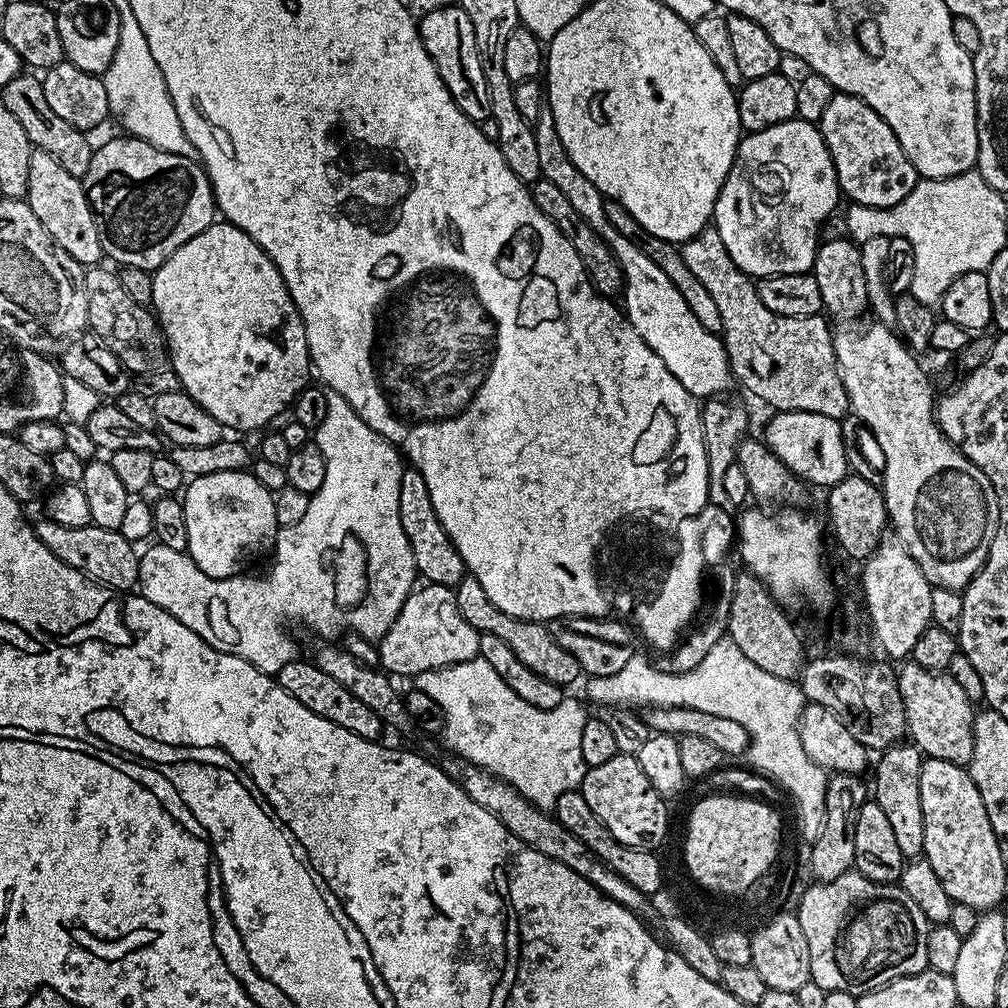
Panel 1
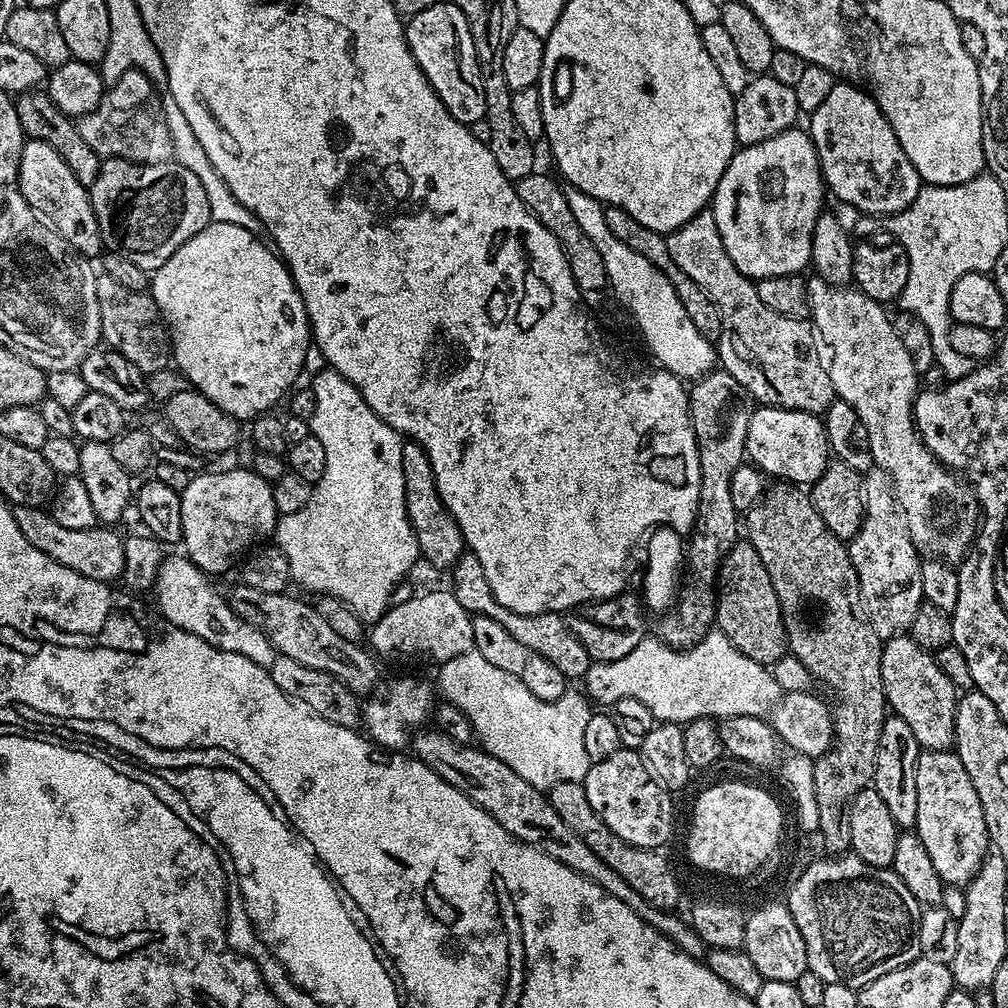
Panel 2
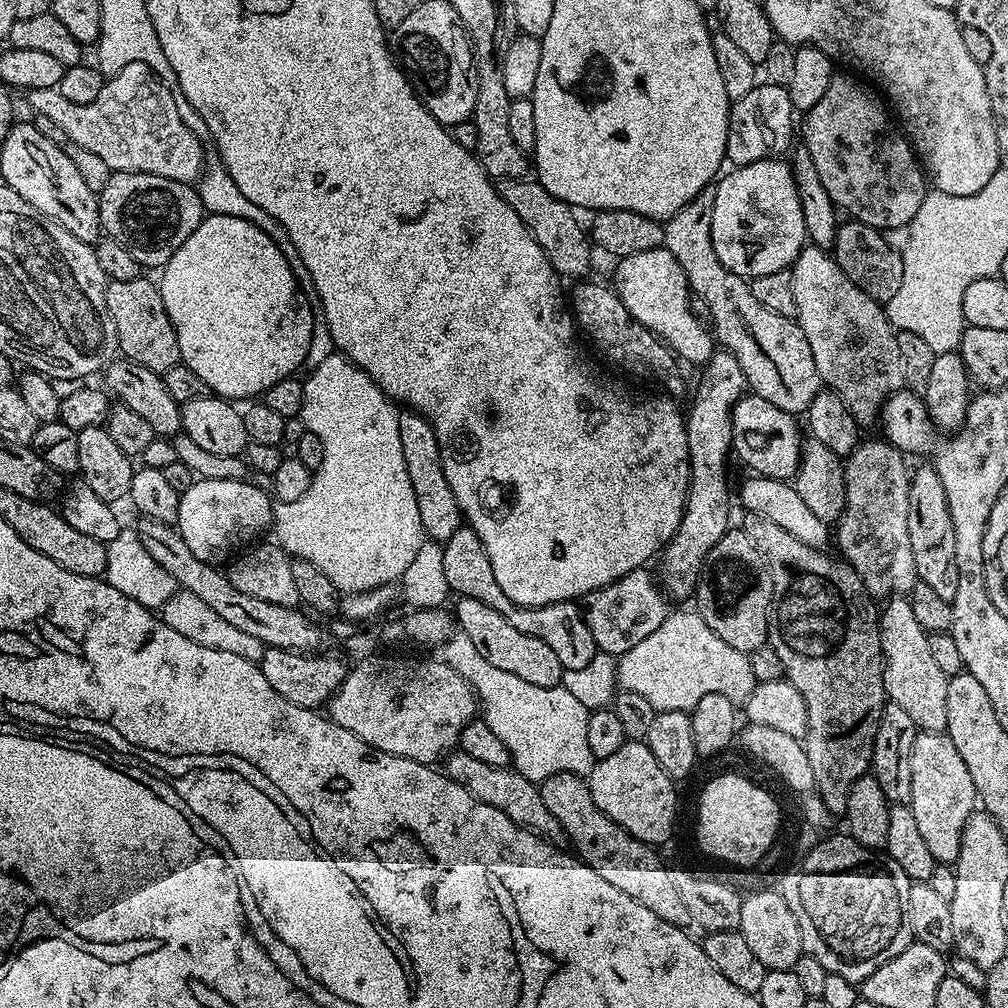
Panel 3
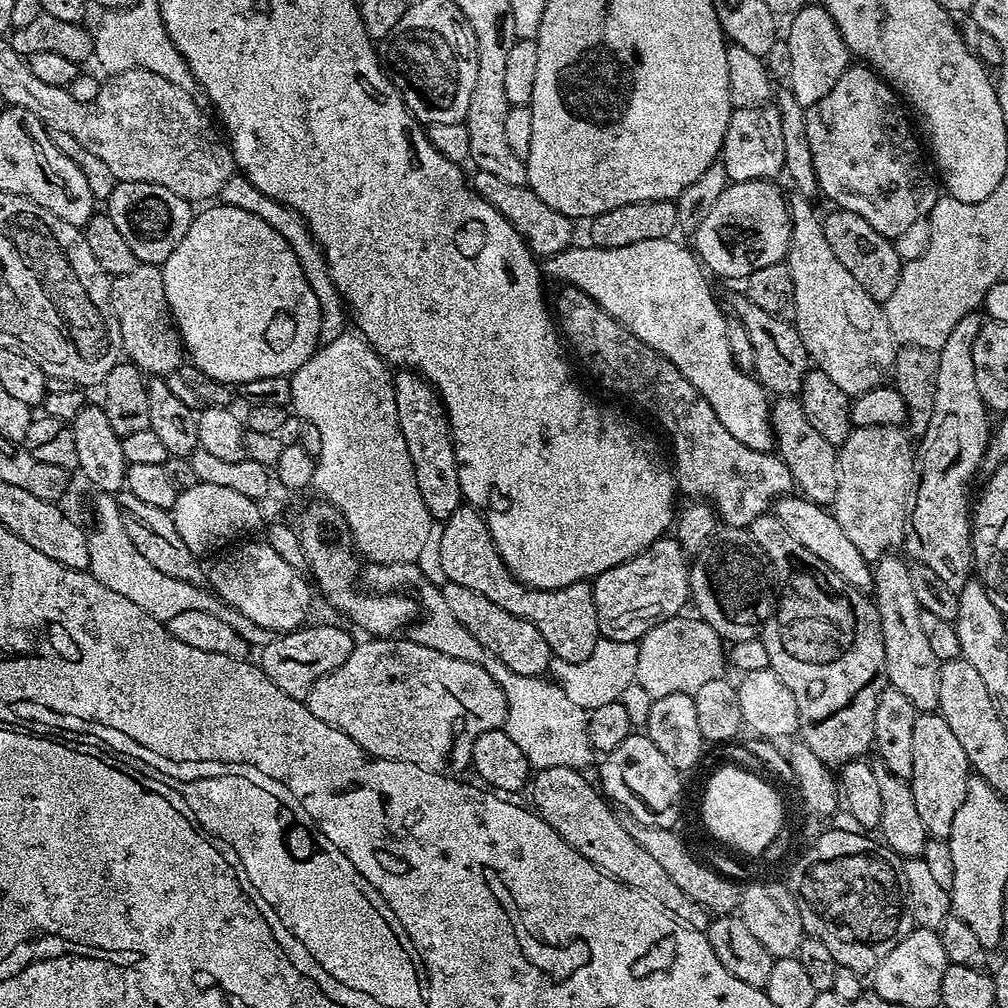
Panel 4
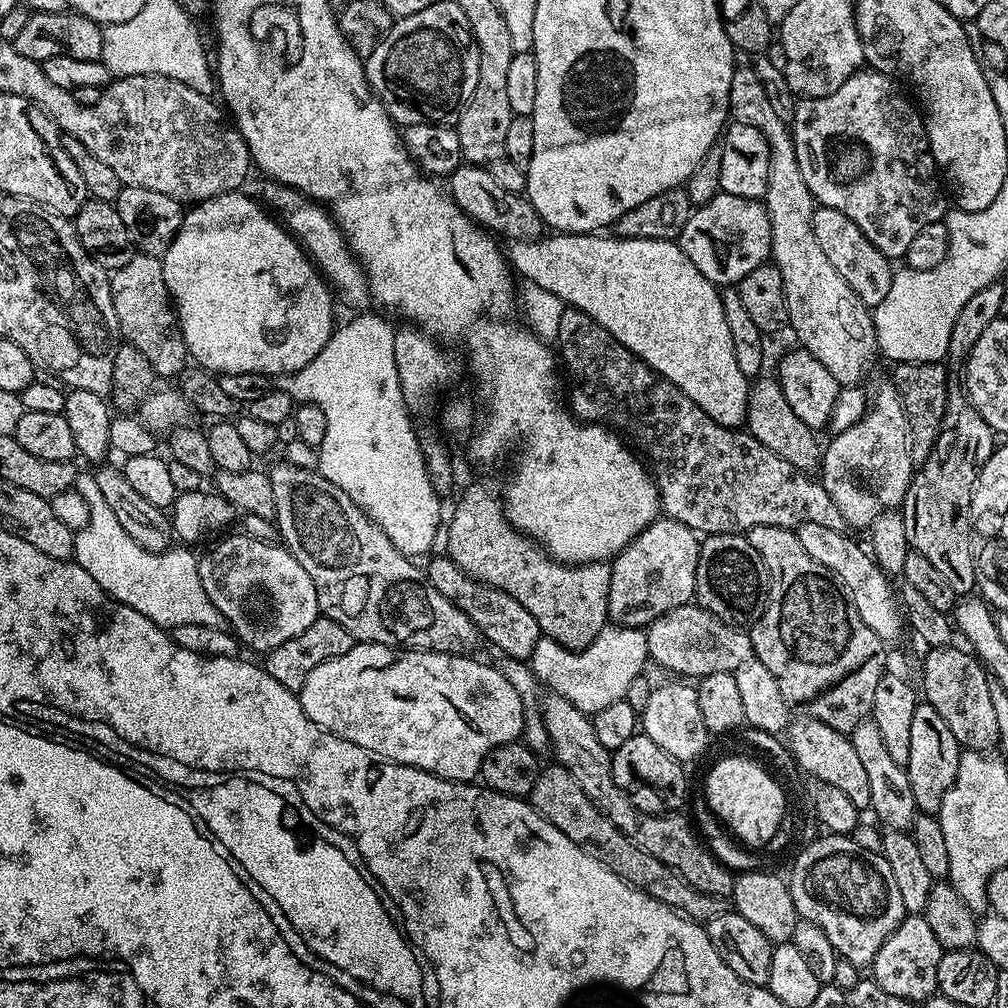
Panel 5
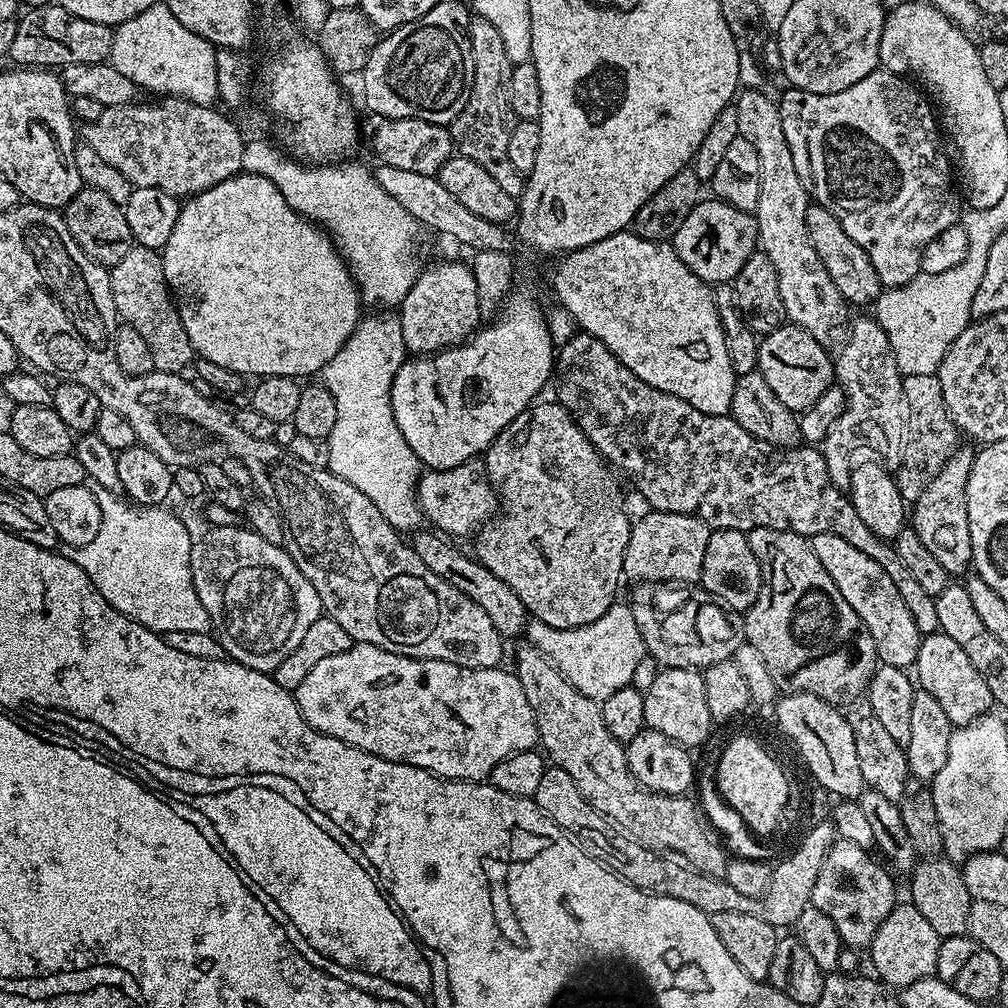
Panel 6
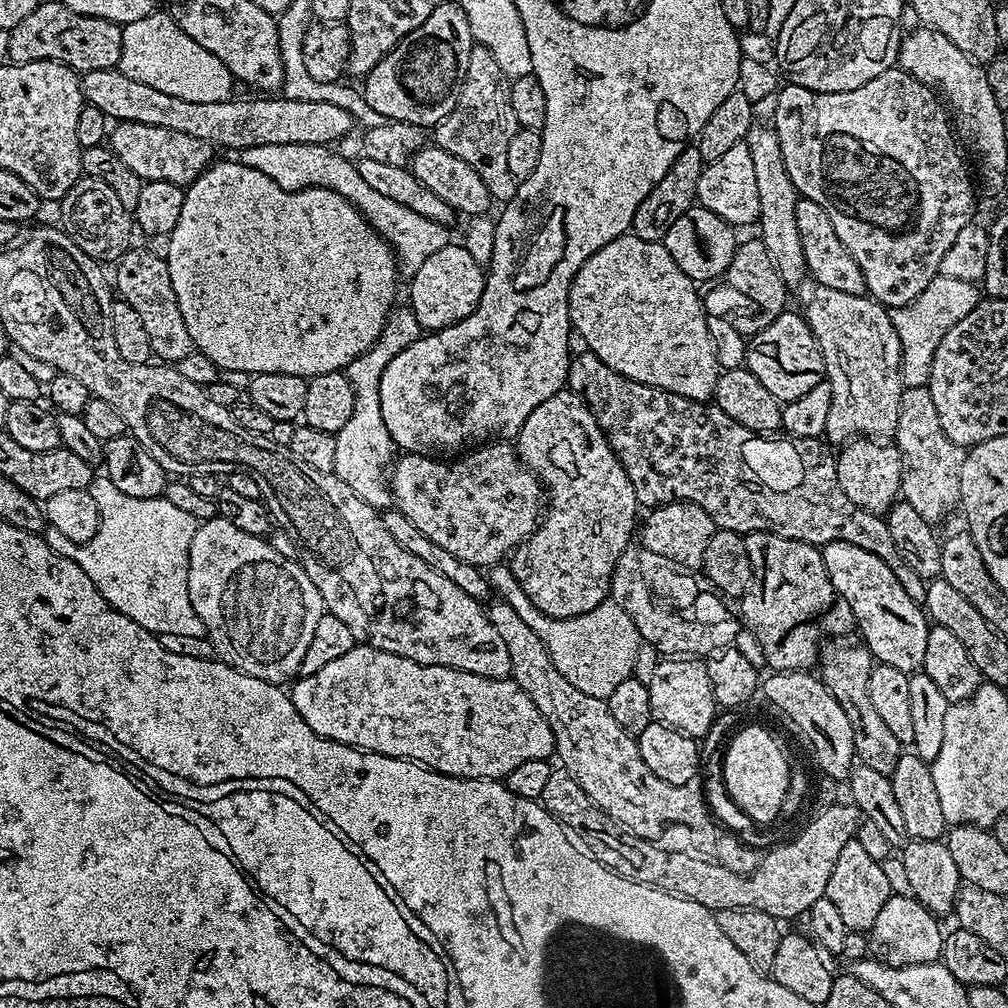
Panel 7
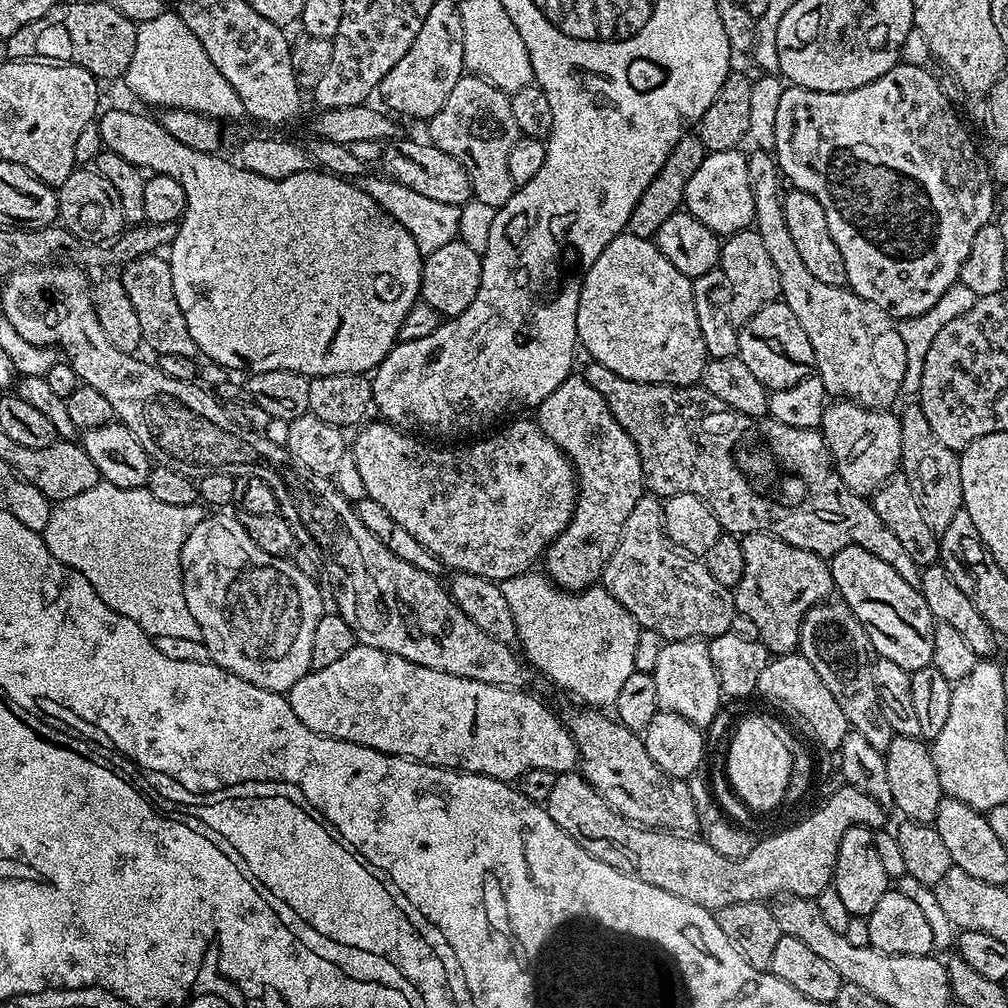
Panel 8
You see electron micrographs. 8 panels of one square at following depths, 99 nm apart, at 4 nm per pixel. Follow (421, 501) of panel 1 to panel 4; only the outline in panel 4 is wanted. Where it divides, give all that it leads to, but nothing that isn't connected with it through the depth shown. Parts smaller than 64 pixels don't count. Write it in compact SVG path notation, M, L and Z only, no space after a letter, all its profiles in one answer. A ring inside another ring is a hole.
M400 370L392 381L394 406L398 406L398 426L402 426L402 438L406 438L406 450L410 450L410 462L414 466L414 478L430 510L433 521L445 521L462 503L458 466L454 458L452 431L448 429L448 416L435 388L411 370Z

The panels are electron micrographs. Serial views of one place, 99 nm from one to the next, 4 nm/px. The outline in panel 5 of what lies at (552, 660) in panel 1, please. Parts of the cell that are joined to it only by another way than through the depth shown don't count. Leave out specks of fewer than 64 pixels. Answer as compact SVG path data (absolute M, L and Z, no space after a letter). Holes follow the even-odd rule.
M472 484L460 496L452 517L446 520L449 528L447 555L467 576L510 594L538 622L541 633L562 646L579 650L590 646L594 638L609 623L608 599L610 598L610 574L612 565L608 562L590 564L561 564L552 559L536 541L525 536L512 525L504 513L501 497L496 496L484 484Z

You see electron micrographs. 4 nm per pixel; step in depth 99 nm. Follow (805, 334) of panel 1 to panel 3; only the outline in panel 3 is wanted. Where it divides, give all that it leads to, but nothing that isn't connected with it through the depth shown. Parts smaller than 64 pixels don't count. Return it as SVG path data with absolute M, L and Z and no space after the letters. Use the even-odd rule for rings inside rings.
M710 183L704 187L678 214L669 216L663 221L664 248L678 258L678 266L688 279L689 289L694 293L695 299L706 302L711 327L714 336L722 343L723 351L734 354L738 358L738 366L742 366L742 374L746 374L748 388L766 402L774 402L778 410L793 414L807 413L810 402L822 391L822 381L818 370L814 366L814 354L810 354L810 342L806 342L806 334L800 329L799 323L791 316L774 314L774 310L766 310L758 298L754 298L751 283L745 277L734 274L722 262L718 262L718 254L714 254L714 242L712 241L712 223L714 222L714 198L716 197L716 184Z

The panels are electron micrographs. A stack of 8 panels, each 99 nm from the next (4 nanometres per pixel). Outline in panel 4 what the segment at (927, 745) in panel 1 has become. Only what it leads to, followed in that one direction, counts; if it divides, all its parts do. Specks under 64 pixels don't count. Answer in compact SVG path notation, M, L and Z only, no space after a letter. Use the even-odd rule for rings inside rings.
M889 554L875 561L872 569L876 592L874 603L880 616L884 643L884 676L891 687L900 690L910 700L917 713L932 714L940 707L938 674L941 661L936 659L934 650L930 650L930 641L922 630L918 598L914 598L914 586L910 586L910 567L903 559L903 555Z

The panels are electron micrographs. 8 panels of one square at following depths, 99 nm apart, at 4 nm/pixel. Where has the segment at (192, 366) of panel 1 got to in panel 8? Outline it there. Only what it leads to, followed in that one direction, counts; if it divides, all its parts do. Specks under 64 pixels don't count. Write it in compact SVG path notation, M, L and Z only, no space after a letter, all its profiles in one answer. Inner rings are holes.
M112 108L99 117L98 123L105 149L135 164L141 170L152 174L173 176L182 182L186 190L187 210L179 220L180 229L170 245L170 263L174 278L174 298L182 306L182 318L186 318L186 327L190 329L190 338L194 338L196 351L204 360L213 360L225 366L240 364L244 374L265 372L266 370L294 370L306 377L325 376L326 374L371 373L388 357L390 349L396 347L400 327L409 310L416 305L420 295L420 275L424 269L422 254L410 238L410 234L378 202L374 202L372 192L363 192L358 183L351 179L332 175L325 170L309 170L290 174L290 178L275 180L262 178L241 168L239 163L223 160L223 155L214 152L199 152L166 134L159 119L143 116L140 112L127 112L124 108Z

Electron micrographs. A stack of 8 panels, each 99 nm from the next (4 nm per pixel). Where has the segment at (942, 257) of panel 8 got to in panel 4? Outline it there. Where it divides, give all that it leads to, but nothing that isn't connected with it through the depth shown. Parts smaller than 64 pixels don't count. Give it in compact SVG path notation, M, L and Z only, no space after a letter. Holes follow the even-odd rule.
M850 66L842 78L834 82L834 90L830 90L826 98L804 110L806 138L820 192L828 195L836 208L844 208L858 214L858 218L866 218L878 234L889 238L902 234L902 230L907 230L913 222L925 219L938 199L938 191L920 161L921 141L909 117L905 113L904 117L900 108L902 104L896 93L871 68Z

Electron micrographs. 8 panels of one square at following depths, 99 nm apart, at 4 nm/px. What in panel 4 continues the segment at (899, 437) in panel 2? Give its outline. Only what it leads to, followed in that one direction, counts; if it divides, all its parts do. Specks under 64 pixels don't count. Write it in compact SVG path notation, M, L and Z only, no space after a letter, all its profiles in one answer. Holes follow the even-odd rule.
M793 195L790 200L792 213L792 233L788 243L786 263L790 278L794 280L794 327L808 351L808 359L815 367L821 368L850 398L861 396L881 387L889 379L896 367L896 349L898 341L892 335L890 326L884 317L881 301L870 298L854 277L846 271L846 266L834 258L830 242L826 242L821 217L812 213L812 202L802 196Z

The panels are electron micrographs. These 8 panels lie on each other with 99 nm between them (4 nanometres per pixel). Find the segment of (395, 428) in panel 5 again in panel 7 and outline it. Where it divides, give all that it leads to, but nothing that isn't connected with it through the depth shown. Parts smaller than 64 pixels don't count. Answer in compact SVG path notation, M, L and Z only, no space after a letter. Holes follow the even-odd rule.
M393 307L388 313L382 334L378 334L376 341L362 355L354 358L354 362L350 362L346 369L350 386L354 386L354 412L350 414L350 422L346 422L346 426L342 426L342 430L335 433L336 466L340 479L346 481L369 506L377 510L387 509L392 504L389 485L385 481L383 484L360 460L376 460L390 448L386 422L382 422L382 402L378 398L382 370L386 370L386 366L394 362L398 353L406 350L406 346L420 339L421 335L420 323L418 318L414 318L411 308Z

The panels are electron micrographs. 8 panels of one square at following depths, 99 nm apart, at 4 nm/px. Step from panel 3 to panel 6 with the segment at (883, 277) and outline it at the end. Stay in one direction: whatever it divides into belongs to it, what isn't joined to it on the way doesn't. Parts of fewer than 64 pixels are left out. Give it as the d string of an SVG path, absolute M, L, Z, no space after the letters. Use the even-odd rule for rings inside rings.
M812 202L806 210L806 234L810 234L810 242L814 242L814 250L818 250L818 258L822 258L826 274L830 274L834 286L838 286L838 292L844 300L849 305L875 305L882 291L878 270L874 268L874 262L870 262L866 250L862 250L862 246L858 246L858 242L854 242L854 238L850 238L846 230L842 230L842 222L838 222L838 218L830 214L830 210Z

